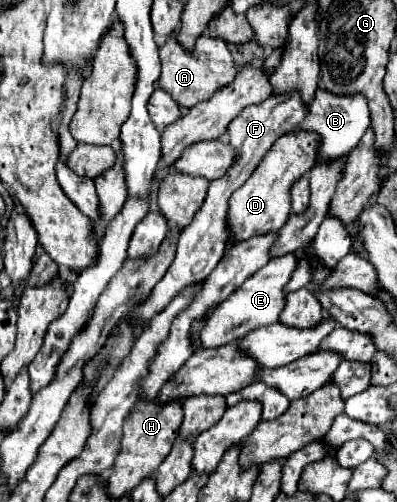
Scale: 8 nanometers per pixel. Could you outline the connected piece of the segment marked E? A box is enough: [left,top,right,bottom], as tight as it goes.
[200,255,296,349]

